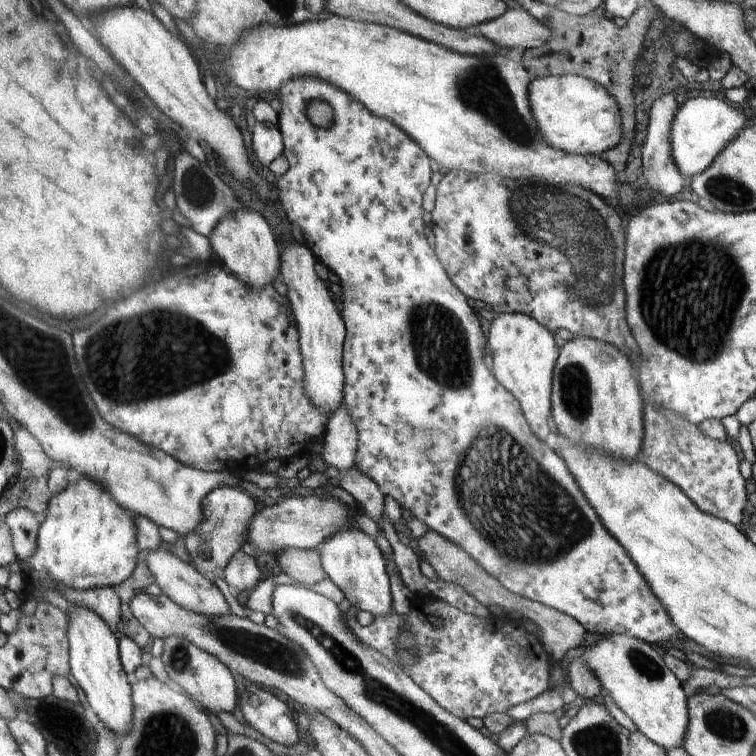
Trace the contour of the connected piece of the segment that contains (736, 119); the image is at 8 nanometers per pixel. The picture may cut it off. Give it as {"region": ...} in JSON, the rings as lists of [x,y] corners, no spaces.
{"region":[[[712,96],[689,98],[677,109],[671,125],[671,156],[678,171],[685,176],[697,176],[707,171],[721,152],[741,134],[744,116]]]}

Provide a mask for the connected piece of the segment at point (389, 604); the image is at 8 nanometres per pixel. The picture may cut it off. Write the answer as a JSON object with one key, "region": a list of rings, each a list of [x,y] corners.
{"region":[[[344,528],[318,548],[328,577],[346,595],[351,606],[370,612],[373,617],[393,611],[392,578],[386,572],[385,554],[370,536],[355,528]]]}

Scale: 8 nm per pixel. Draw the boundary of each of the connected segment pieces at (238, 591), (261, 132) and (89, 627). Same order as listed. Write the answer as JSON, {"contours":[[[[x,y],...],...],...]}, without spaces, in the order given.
{"contours":[[[[238,551],[229,565],[224,569],[223,577],[235,595],[246,596],[257,587],[261,581],[255,556]]],[[[256,123],[252,134],[252,150],[260,166],[269,166],[283,153],[283,139],[277,125]]],[[[76,605],[76,610],[68,618],[69,666],[76,684],[86,693],[90,707],[100,720],[118,738],[129,735],[133,729],[135,706],[125,668],[120,664],[121,654],[118,654],[116,634],[97,613],[88,608]]]]}

